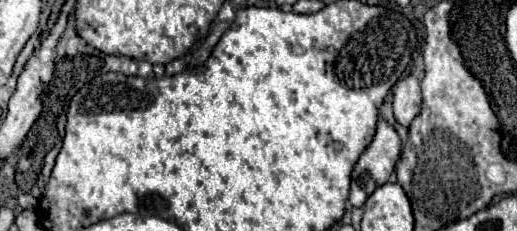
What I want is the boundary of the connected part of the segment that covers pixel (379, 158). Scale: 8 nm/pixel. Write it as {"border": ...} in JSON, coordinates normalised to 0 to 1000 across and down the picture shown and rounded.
{"border":[[[735,511],[723,606],[685,719],[673,874],[689,900],[704,892],[708,857],[731,805],[750,788],[770,684],[774,684],[774,597],[766,563],[747,519]]]}

